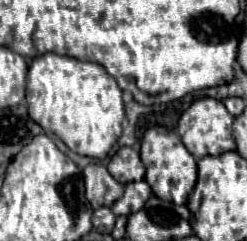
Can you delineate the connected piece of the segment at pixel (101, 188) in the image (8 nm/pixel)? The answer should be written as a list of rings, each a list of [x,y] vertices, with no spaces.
[[[88,164],[82,170],[82,174],[84,174],[86,198],[90,200],[92,208],[112,206],[114,200],[118,200],[124,194],[124,186],[116,182],[102,164]]]

